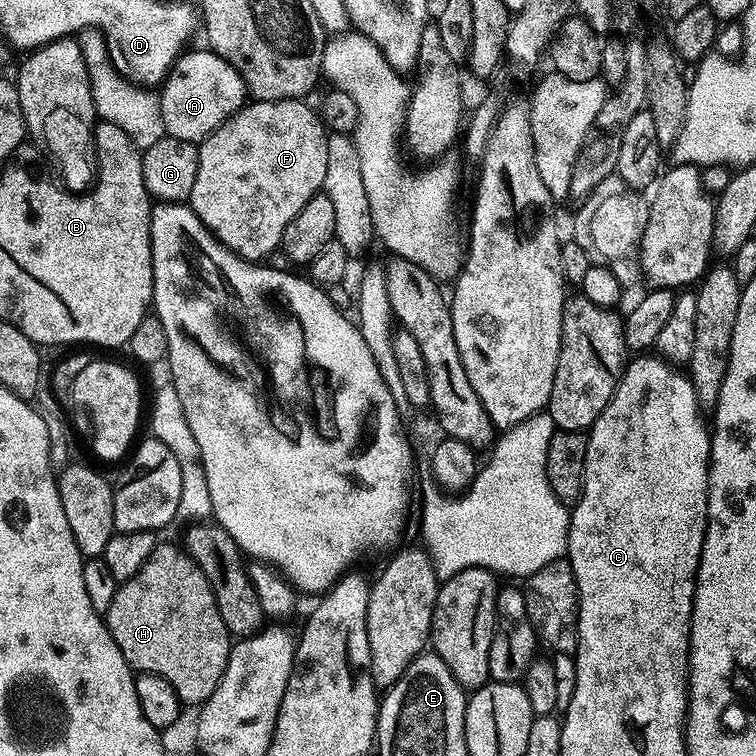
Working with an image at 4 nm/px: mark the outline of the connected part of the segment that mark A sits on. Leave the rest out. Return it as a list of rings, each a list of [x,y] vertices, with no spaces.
[[[201,46],[197,52],[188,51],[181,51],[180,55],[176,57],[176,61],[168,69],[168,74],[162,81],[162,87],[159,89],[158,95],[165,133],[179,140],[200,142],[218,126],[226,123],[238,109],[244,107],[246,89],[238,70],[234,70],[234,66],[230,66],[230,62],[223,60],[216,52],[204,46]]]

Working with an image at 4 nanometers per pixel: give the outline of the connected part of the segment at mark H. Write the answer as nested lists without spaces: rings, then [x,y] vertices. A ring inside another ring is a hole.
[[[157,543],[150,558],[146,558],[146,566],[142,566],[134,578],[123,581],[117,587],[106,613],[106,623],[114,642],[118,642],[118,650],[122,650],[122,658],[126,658],[133,670],[166,678],[166,682],[174,686],[181,705],[201,705],[210,698],[210,694],[214,694],[226,670],[234,640],[226,622],[222,622],[222,614],[218,614],[212,581],[206,578],[191,554],[179,543],[176,544]]]

